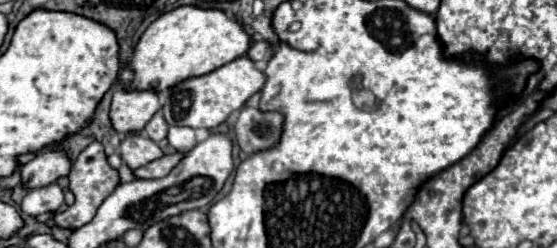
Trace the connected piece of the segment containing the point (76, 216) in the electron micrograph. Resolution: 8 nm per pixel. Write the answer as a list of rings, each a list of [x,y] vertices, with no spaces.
[[[92,142],[86,150],[80,152],[80,156],[72,162],[72,170],[70,170],[70,174],[68,174],[68,180],[70,180],[68,188],[70,188],[70,192],[74,194],[76,200],[74,200],[74,204],[68,206],[66,210],[56,212],[54,224],[60,226],[60,228],[70,228],[70,230],[76,230],[76,228],[88,224],[88,222],[94,218],[98,206],[104,202],[104,198],[108,198],[108,194],[112,194],[112,190],[120,184],[118,172],[108,166],[106,154],[104,154],[104,148],[102,148],[100,142]]]

